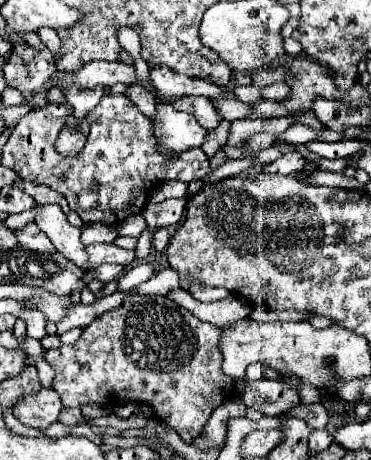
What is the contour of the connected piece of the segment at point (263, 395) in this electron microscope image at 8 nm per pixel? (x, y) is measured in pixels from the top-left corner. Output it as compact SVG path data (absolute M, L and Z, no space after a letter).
M269 378L249 382L241 400L265 416L281 416L299 406L299 396L293 386Z

